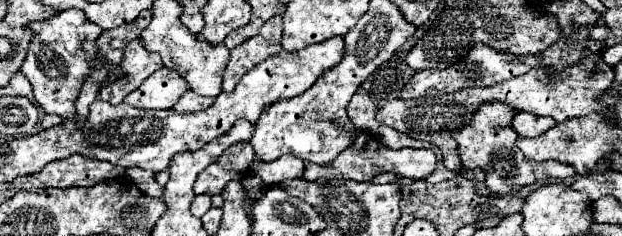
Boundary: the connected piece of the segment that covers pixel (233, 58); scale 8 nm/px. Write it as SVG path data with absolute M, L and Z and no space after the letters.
M272 17L262 25L256 37L252 37L250 41L244 41L234 51L230 51L230 63L224 73L222 91L232 91L244 73L248 73L250 69L254 69L254 65L282 51L280 47L282 29L284 29L282 17Z

